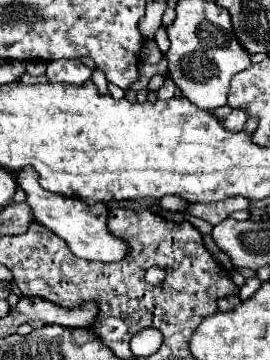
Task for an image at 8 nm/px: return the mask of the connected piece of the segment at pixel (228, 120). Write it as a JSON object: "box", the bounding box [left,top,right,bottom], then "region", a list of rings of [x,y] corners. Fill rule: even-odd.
{"box":[223,109,247,133],"region":[[[233,109],[231,115],[223,119],[223,127],[225,127],[227,131],[237,133],[237,131],[243,127],[245,121],[247,121],[247,115],[245,115],[245,113],[239,113],[239,109]]]}

